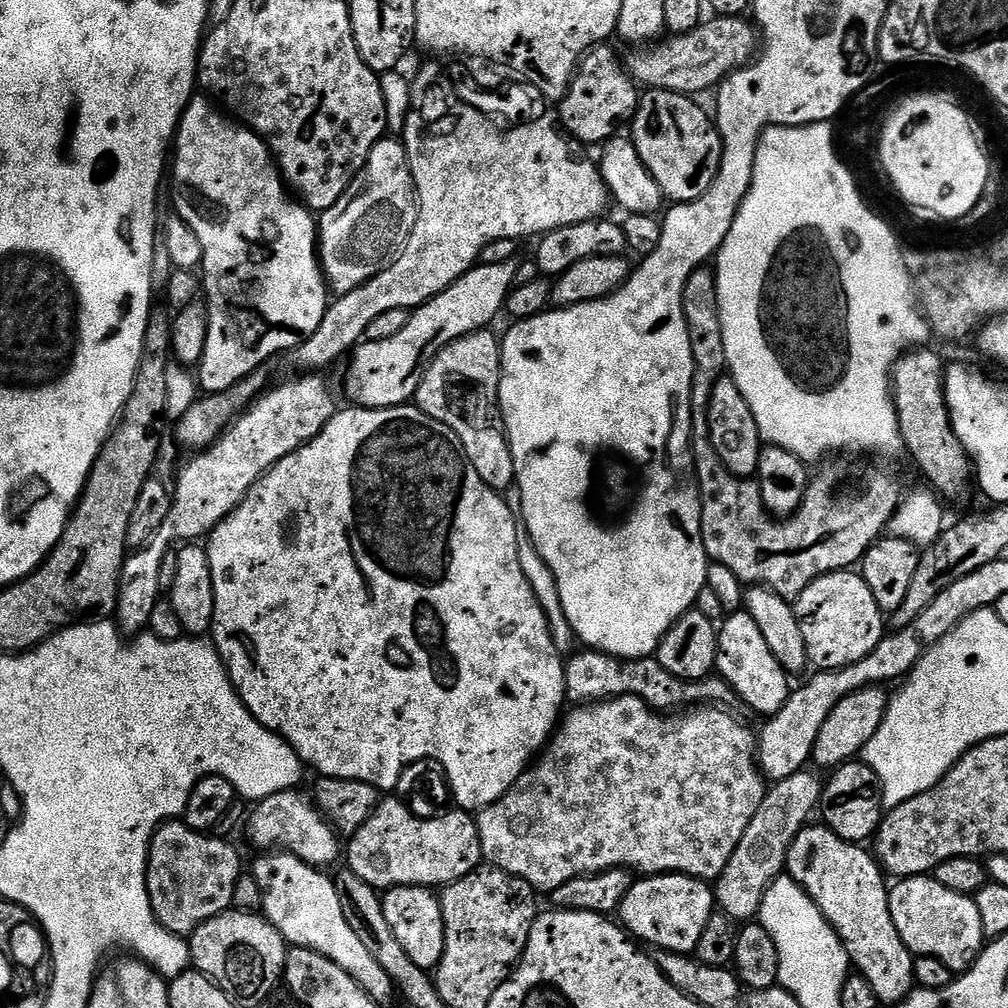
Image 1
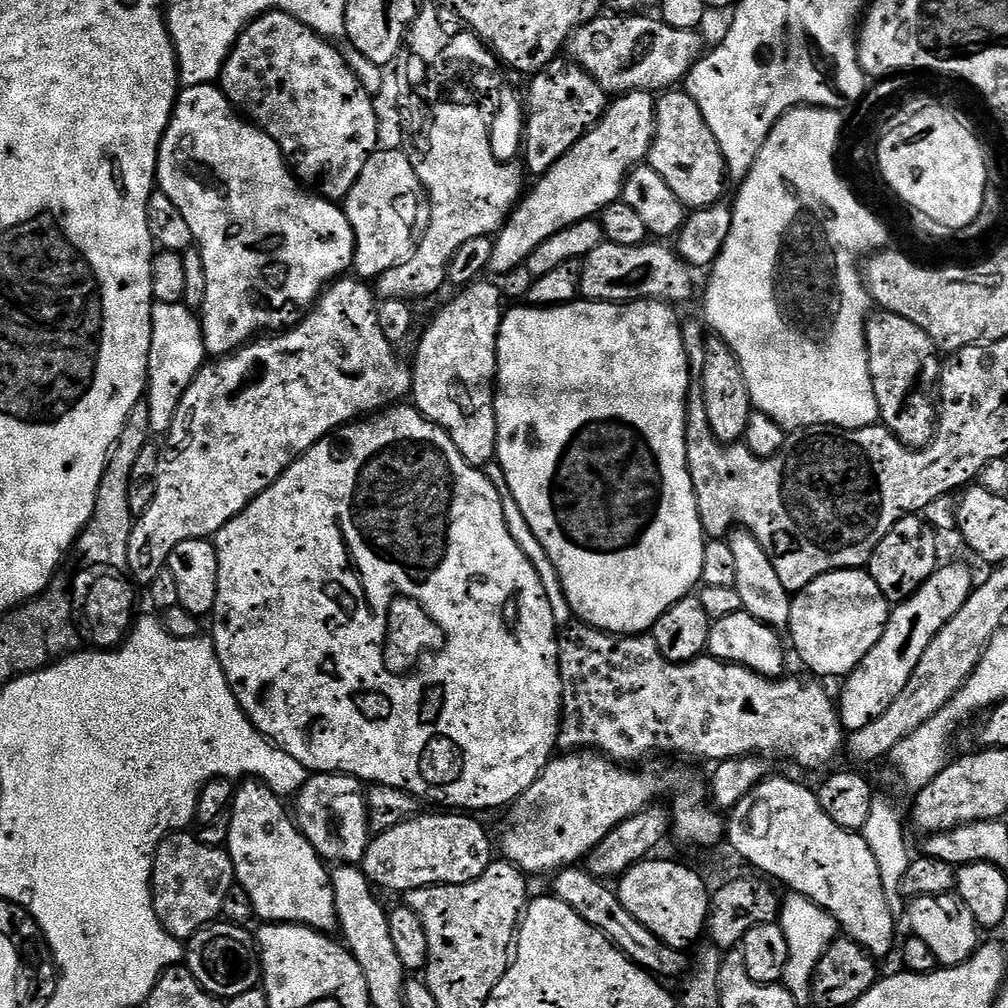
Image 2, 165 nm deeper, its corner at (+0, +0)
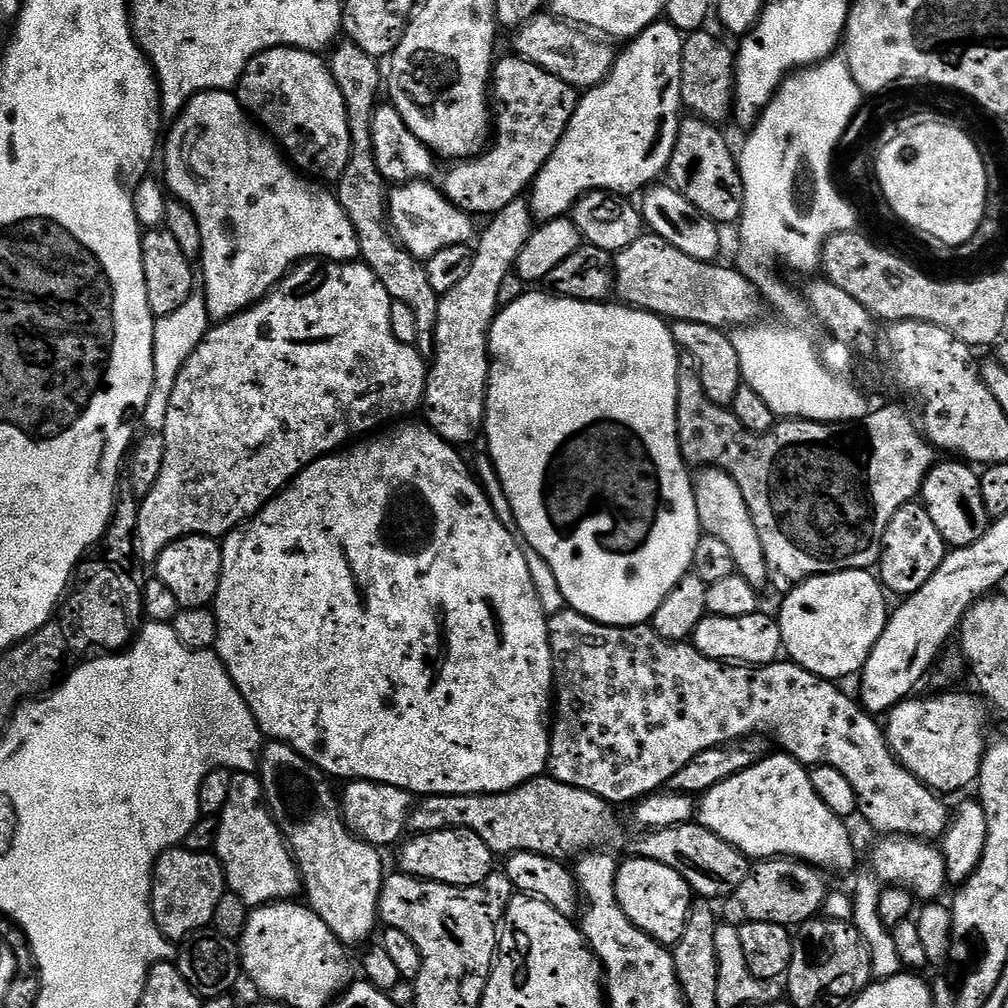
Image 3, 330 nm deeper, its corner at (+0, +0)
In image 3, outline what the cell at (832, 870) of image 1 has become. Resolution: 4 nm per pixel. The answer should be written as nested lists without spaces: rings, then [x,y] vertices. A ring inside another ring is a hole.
[[[769,754],[753,768],[742,770],[726,781],[718,782],[698,800],[698,823],[706,830],[718,834],[730,842],[753,861],[773,860],[775,856],[791,856],[794,860],[805,860],[819,868],[828,866],[834,872],[848,872],[856,864],[856,848],[852,836],[841,817],[836,816],[818,798],[814,790],[809,769],[787,754]]]

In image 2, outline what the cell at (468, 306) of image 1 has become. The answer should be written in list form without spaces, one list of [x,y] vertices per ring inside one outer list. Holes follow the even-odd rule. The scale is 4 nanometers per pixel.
[[[651,92],[617,95],[604,111],[604,119],[591,128],[569,152],[521,199],[504,227],[494,236],[494,254],[488,263],[497,277],[521,267],[558,230],[574,222],[599,217],[600,212],[621,199],[624,181],[633,168],[645,163],[656,133],[656,100]]]

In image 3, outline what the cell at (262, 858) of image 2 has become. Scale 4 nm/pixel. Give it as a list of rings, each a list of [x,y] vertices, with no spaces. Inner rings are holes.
[[[236,772],[230,782],[230,798],[218,817],[214,854],[224,865],[224,879],[231,895],[249,906],[292,902],[302,888],[300,869],[264,803],[259,775]]]

